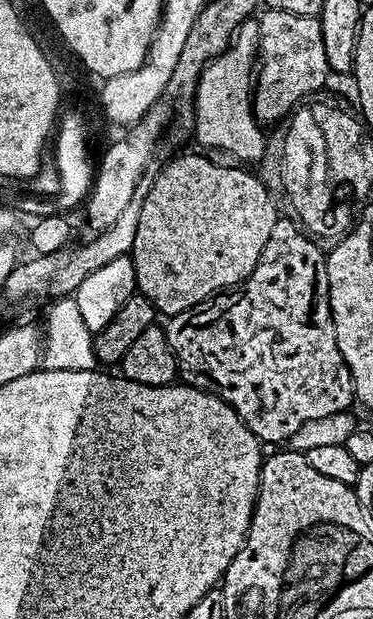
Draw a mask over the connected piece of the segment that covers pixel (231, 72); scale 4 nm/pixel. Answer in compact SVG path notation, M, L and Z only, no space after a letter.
M251 17L243 23L228 50L209 63L209 67L201 74L195 95L195 135L202 142L202 147L219 148L233 154L234 159L242 158L245 162L257 162L265 154L265 134L251 105L251 75L259 57L261 40L261 23L256 17Z

